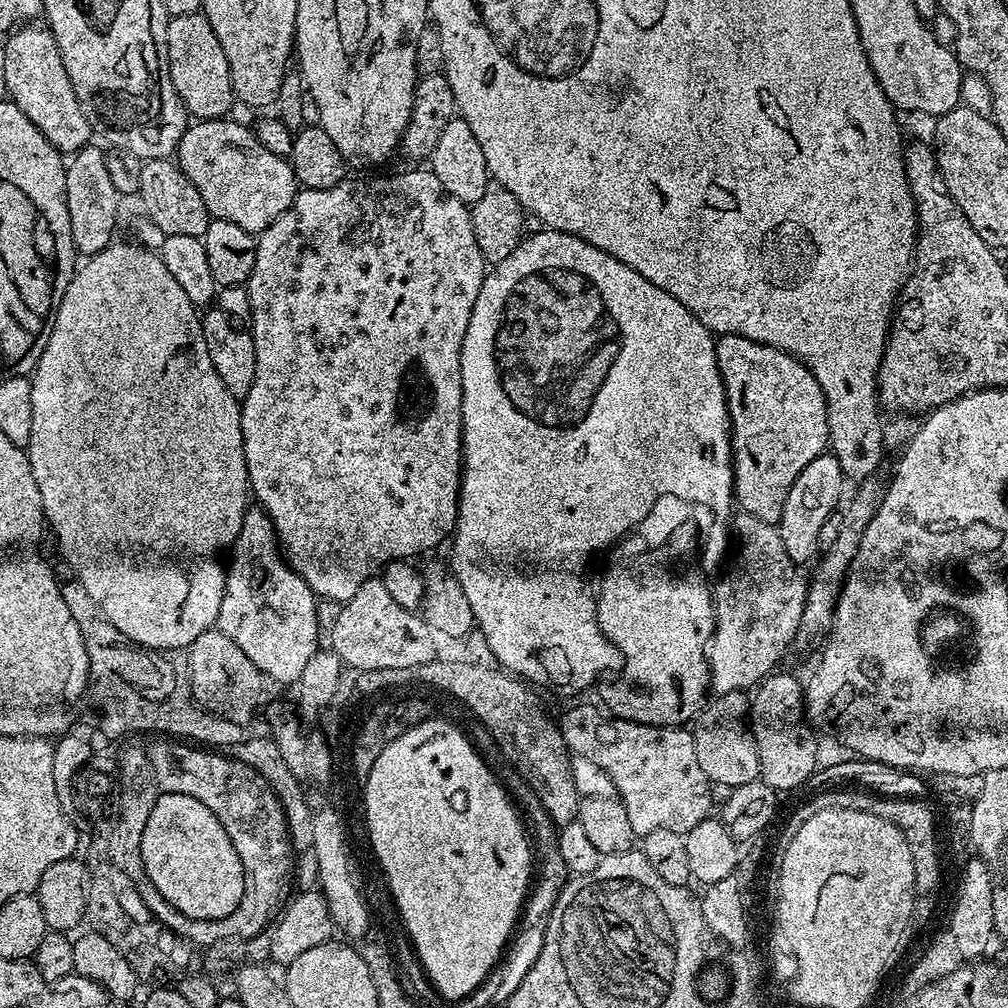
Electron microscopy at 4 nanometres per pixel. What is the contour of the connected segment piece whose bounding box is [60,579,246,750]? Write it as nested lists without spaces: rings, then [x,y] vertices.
[[[80,580],[61,583],[60,589],[66,607],[70,609],[79,643],[88,655],[86,704],[88,700],[92,707],[96,730],[111,738],[124,736],[127,732],[156,732],[152,734],[179,738],[212,750],[232,750],[238,742],[245,740],[245,725],[235,724],[201,708],[192,696],[187,671],[168,657],[171,655],[160,650],[141,648],[126,638],[126,634],[115,628],[104,617],[102,610],[98,610],[94,598],[86,594],[86,586],[82,586]]]

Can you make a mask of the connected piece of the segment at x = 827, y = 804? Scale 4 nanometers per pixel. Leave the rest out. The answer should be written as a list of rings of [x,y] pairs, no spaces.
[[[825,790],[813,795],[812,800],[805,802],[801,808],[796,808],[788,816],[789,833],[796,832],[806,818],[814,818],[827,808],[841,808],[842,810],[862,810],[866,814],[874,814],[878,818],[886,818],[894,826],[904,831],[906,846],[910,846],[911,857],[914,858],[914,881],[919,881],[920,891],[926,892],[932,888],[937,878],[936,854],[937,843],[935,841],[935,814],[933,805],[923,799],[889,798],[879,795],[871,790]]]

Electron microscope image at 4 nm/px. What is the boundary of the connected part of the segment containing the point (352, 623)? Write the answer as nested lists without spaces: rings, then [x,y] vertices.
[[[370,578],[362,582],[362,586],[354,590],[352,597],[343,601],[341,613],[331,628],[330,637],[332,637],[331,650],[336,653],[344,666],[349,669],[352,667],[352,670],[356,672],[386,670],[387,668],[419,669],[424,664],[430,663],[437,655],[435,644],[437,641],[423,615],[417,614],[413,609],[398,606],[398,602],[394,602],[394,597],[386,591],[384,581],[380,578]]]

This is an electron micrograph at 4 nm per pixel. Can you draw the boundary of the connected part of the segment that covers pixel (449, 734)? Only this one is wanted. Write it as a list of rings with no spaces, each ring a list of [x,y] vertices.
[[[431,718],[420,724],[405,727],[403,731],[405,732],[401,736],[393,735],[387,741],[369,772],[372,784],[370,790],[366,792],[366,818],[372,820],[372,841],[374,841],[370,852],[380,859],[380,864],[388,875],[388,888],[396,899],[396,908],[400,911],[399,919],[423,964],[427,977],[445,1001],[460,1002],[475,992],[487,979],[489,972],[497,966],[513,935],[526,893],[530,888],[530,877],[534,872],[534,852],[530,847],[529,833],[525,829],[521,813],[513,804],[503,784],[484,764],[473,742],[466,740],[461,729],[456,729],[448,720]]]

